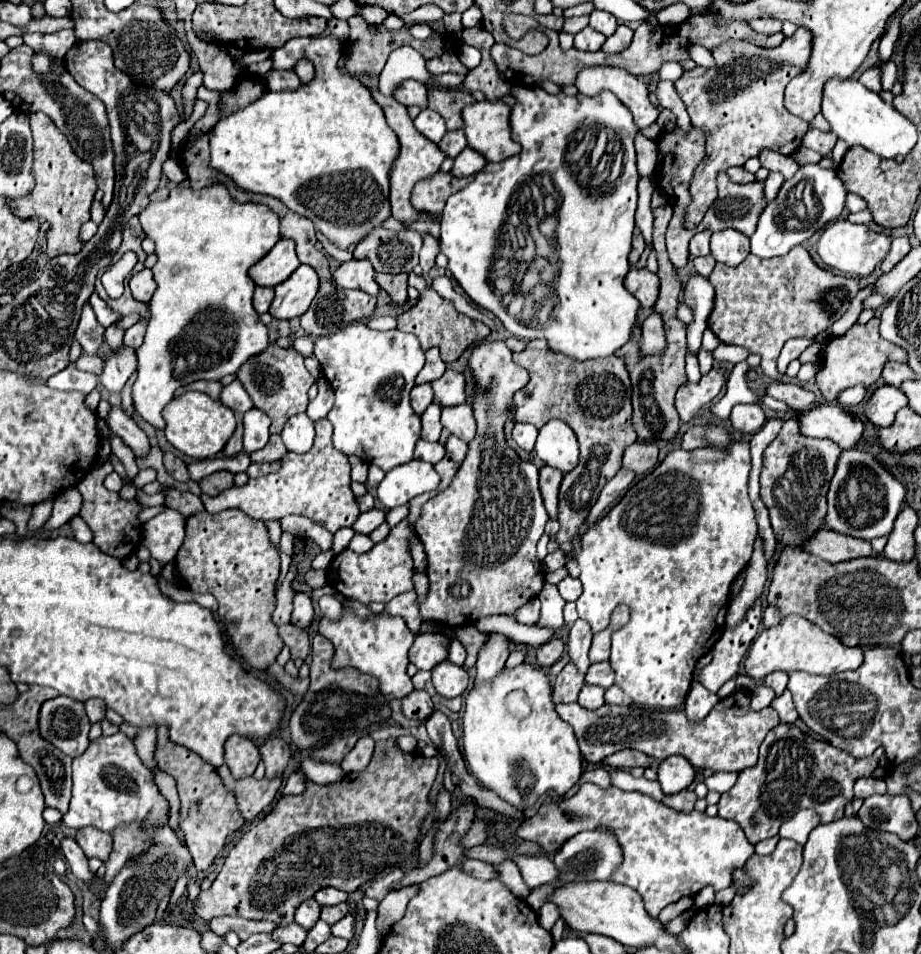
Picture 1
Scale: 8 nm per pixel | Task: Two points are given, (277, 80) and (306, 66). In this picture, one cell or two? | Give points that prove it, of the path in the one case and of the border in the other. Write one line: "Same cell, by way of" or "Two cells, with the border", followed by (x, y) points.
Two cells, with the border (293, 70), (299, 76), (299, 79), (301, 80), (302, 84)

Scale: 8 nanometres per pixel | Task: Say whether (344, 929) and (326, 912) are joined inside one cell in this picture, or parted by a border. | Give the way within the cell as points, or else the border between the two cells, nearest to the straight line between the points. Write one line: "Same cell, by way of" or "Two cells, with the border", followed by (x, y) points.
Two cells, with the border (330, 926), (333, 926), (335, 925), (335, 923), (338, 923), (341, 919), (343, 919), (343, 917), (345, 917), (345, 915), (348, 915), (352, 911)

